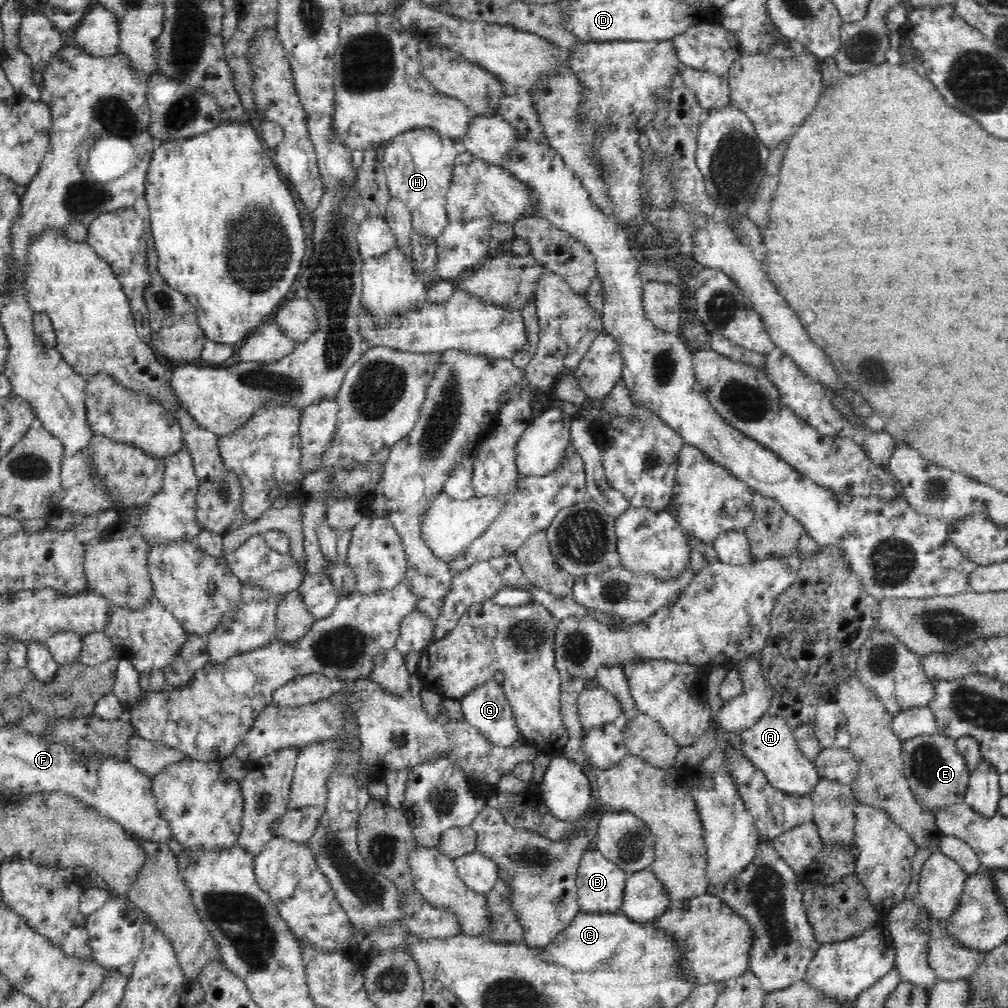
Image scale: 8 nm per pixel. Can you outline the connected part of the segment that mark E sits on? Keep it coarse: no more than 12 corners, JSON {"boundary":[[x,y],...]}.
{"boundary":[[952,737],[905,740],[903,774],[936,817],[965,803],[972,770]]}

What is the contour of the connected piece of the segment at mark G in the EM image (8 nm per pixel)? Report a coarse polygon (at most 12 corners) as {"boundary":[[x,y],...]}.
{"boundary":[[488,679],[459,702],[492,746],[525,736],[503,681]]}

